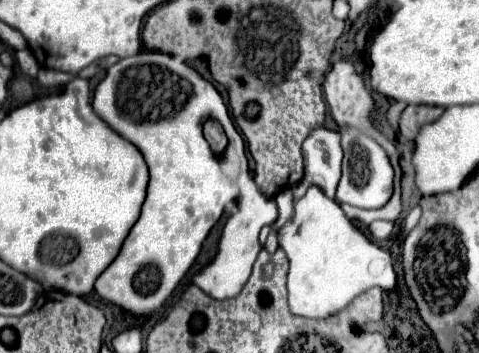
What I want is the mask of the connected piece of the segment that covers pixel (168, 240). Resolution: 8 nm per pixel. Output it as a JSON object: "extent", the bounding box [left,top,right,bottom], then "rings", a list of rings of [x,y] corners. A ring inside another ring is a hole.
{"extent":[92,53,250,317],"rings":[[[138,53],[130,59],[120,59],[98,83],[98,95],[94,91],[92,107],[112,129],[116,129],[142,151],[150,169],[148,195],[142,205],[140,219],[126,237],[118,257],[96,279],[94,289],[102,299],[110,301],[122,311],[128,311],[134,317],[150,317],[162,307],[162,303],[192,267],[204,239],[222,217],[226,203],[240,195],[238,185],[242,185],[242,181],[250,181],[244,139],[236,131],[228,107],[216,87],[186,63],[172,63],[172,57],[164,53]],[[208,117],[218,119],[226,131],[228,147],[222,155],[216,155],[202,135],[202,123]]]}

